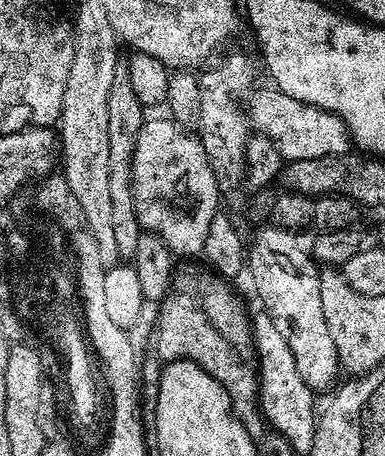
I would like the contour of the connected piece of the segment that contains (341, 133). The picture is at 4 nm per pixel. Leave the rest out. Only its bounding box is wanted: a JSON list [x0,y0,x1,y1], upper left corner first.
[254,87,350,163]

